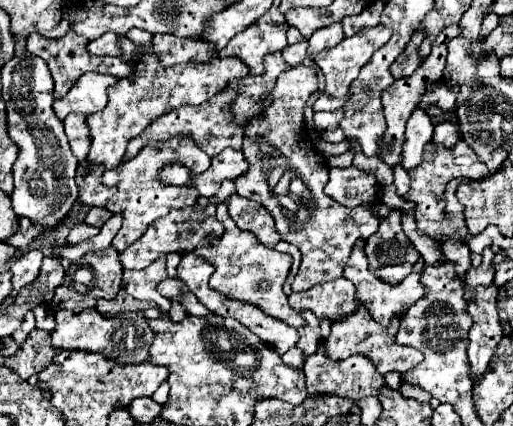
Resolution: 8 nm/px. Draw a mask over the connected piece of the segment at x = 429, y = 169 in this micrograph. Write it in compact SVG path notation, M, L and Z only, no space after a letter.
M434 141L426 143L424 147L424 157L422 163L414 169L408 171L410 179L412 179L412 189L408 193L408 197L416 203L416 223L418 229L434 239L446 239L452 231L452 223L446 223L446 215L444 215L444 189L452 179L464 177L464 179L472 179L472 181L480 181L488 175L492 175L492 171L478 159L478 155L474 153L474 149L466 143L460 141L454 149L448 149L444 145L438 145Z

